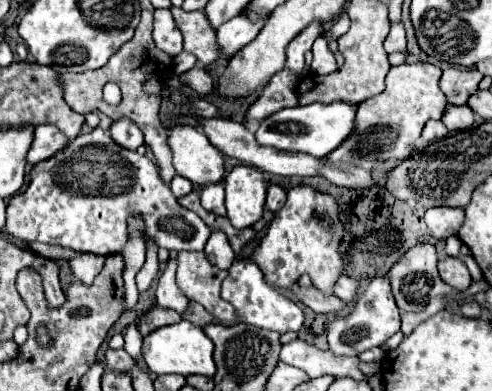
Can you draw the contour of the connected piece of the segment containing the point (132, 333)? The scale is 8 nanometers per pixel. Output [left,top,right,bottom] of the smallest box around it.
[124,306,152,358]

